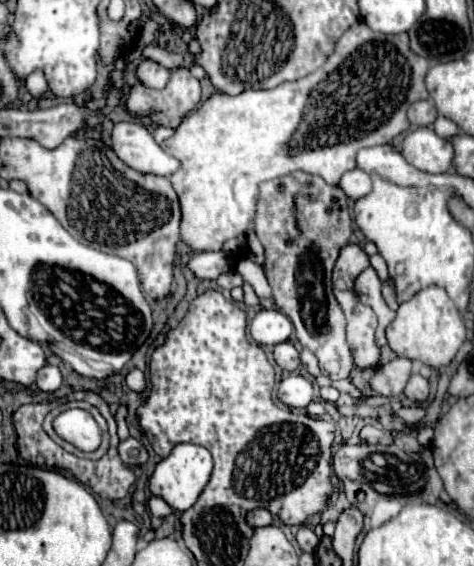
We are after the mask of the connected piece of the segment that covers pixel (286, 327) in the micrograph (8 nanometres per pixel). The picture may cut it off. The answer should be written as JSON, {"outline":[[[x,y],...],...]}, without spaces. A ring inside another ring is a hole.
{"outline":[[[262,309],[250,323],[250,335],[258,345],[278,345],[288,341],[294,332],[292,321],[279,309]]]}

